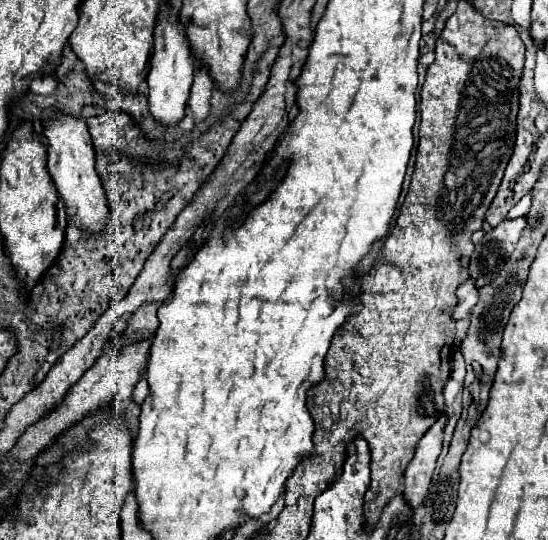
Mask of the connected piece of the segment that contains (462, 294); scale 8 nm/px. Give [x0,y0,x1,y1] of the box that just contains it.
[452,279,478,321]

